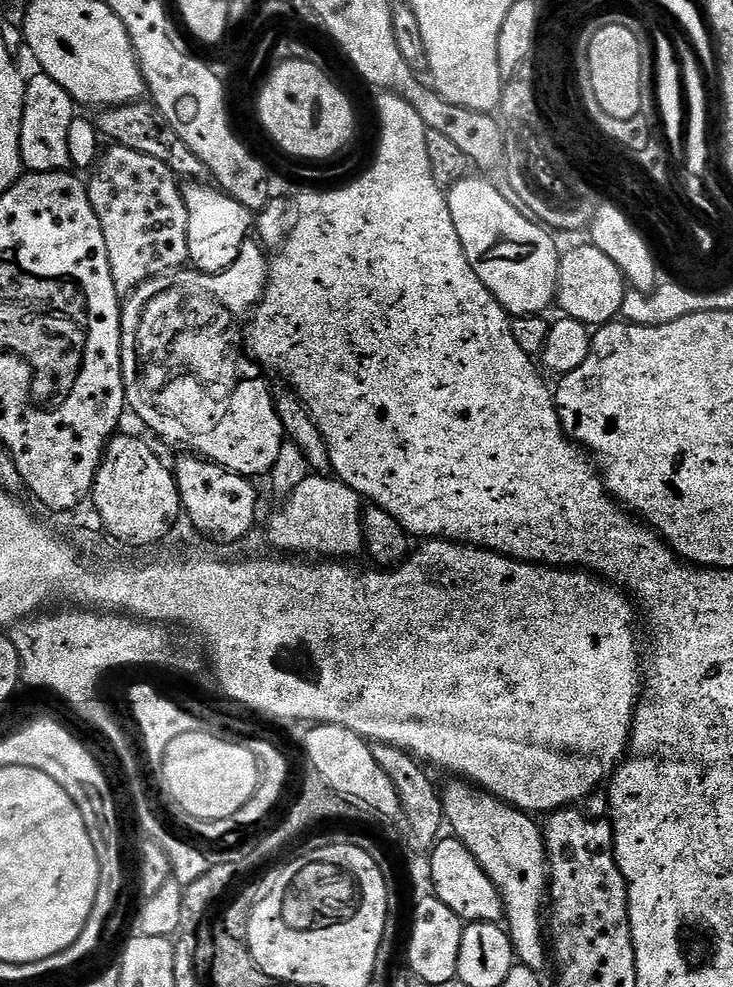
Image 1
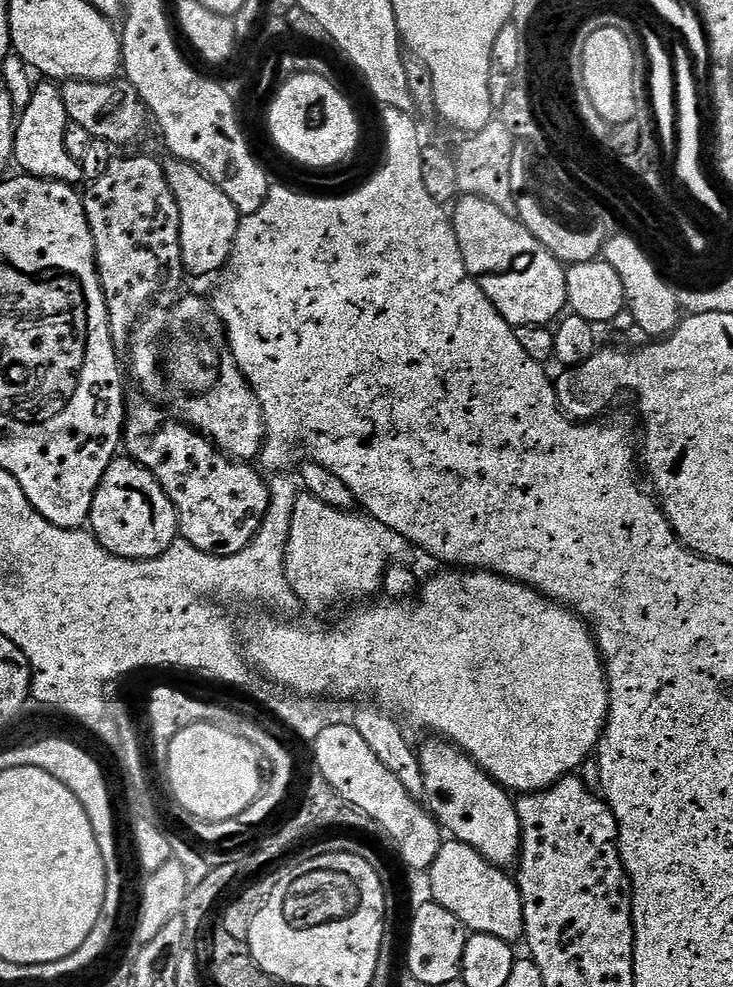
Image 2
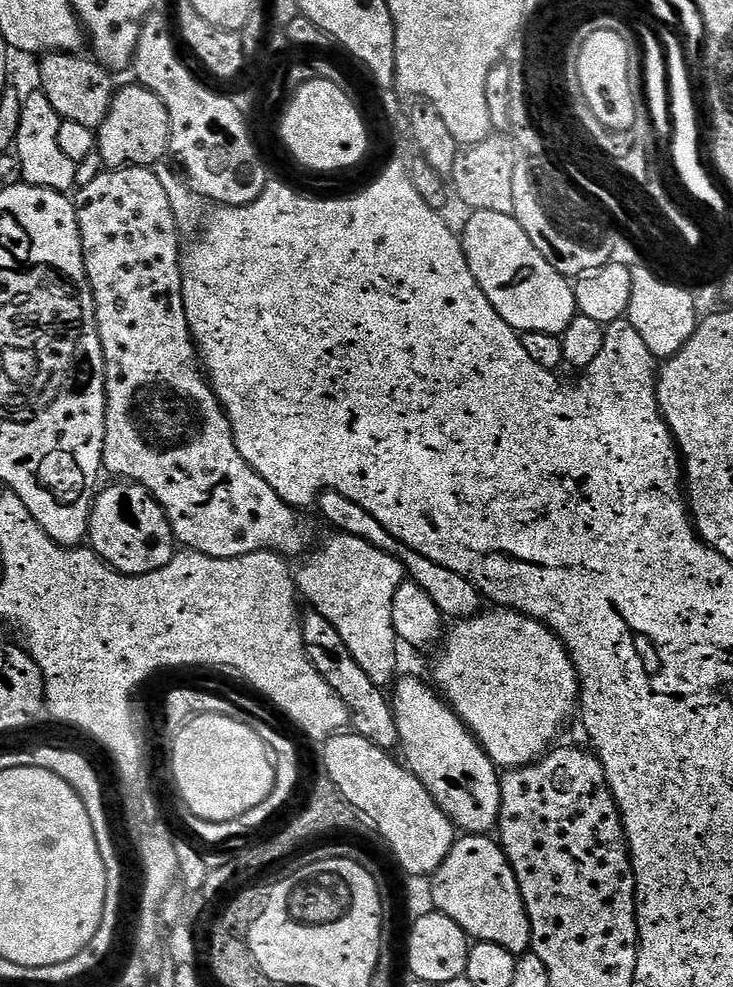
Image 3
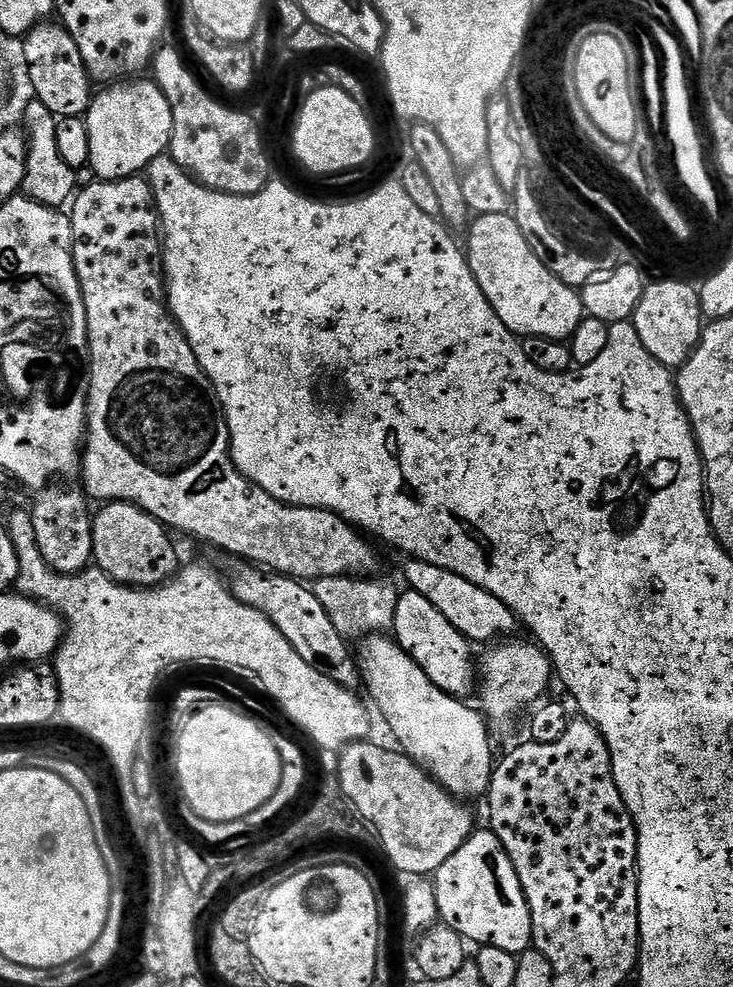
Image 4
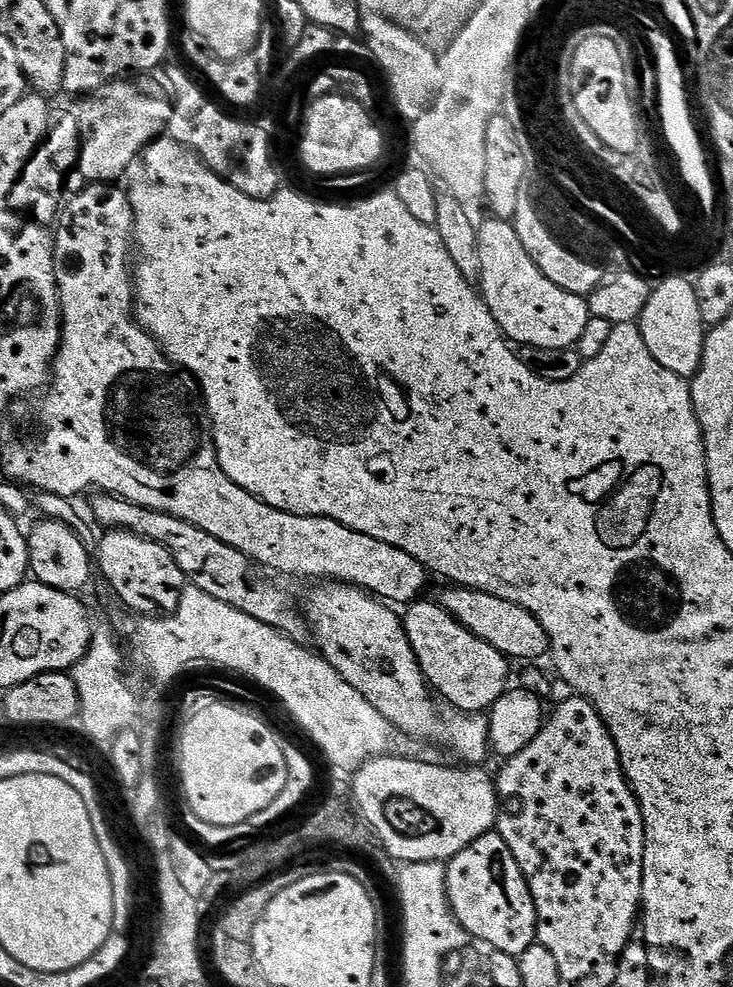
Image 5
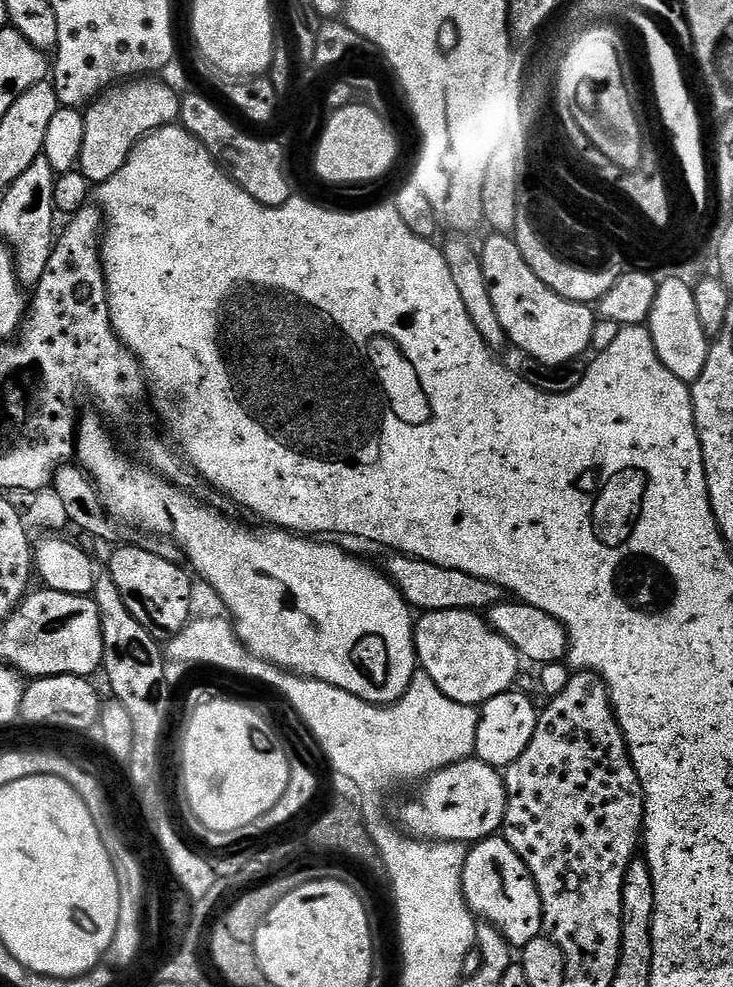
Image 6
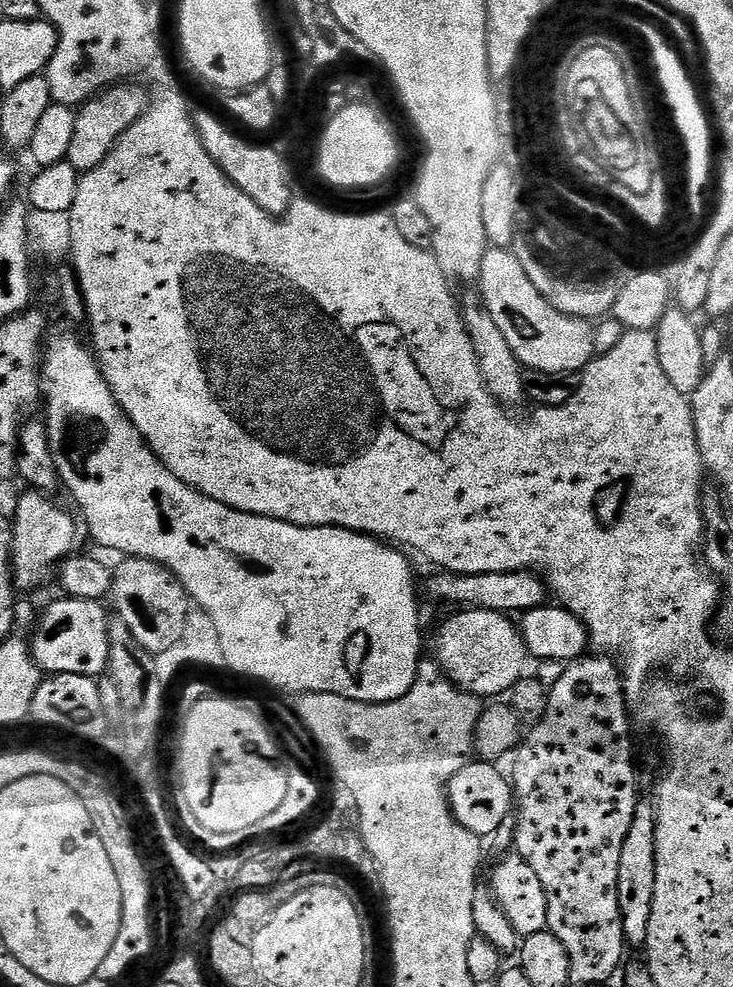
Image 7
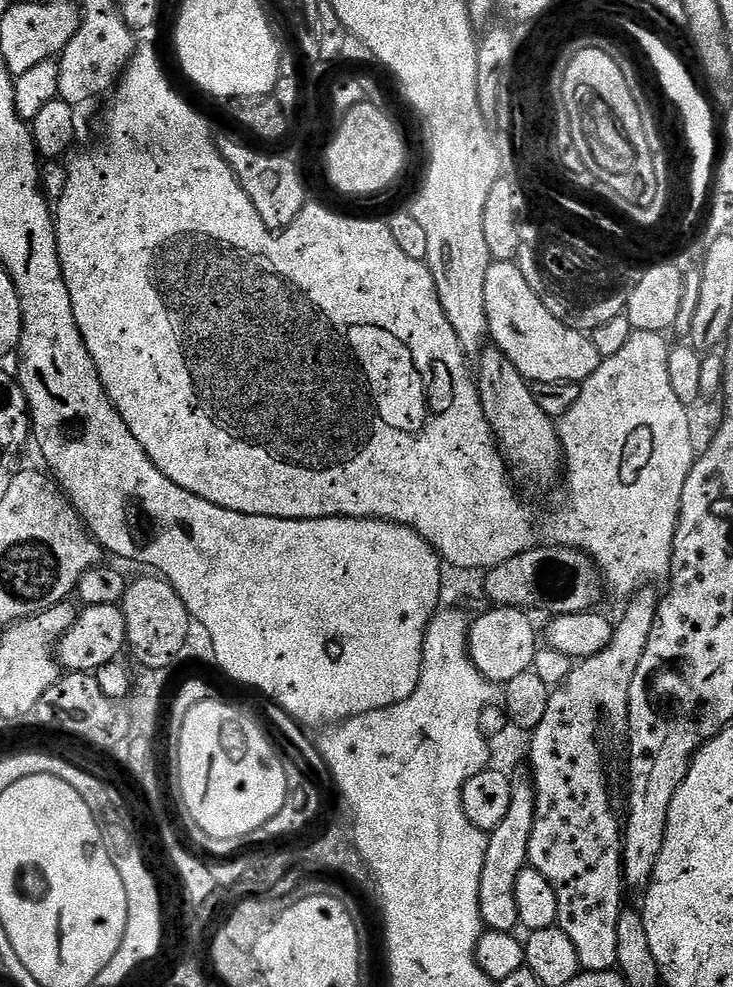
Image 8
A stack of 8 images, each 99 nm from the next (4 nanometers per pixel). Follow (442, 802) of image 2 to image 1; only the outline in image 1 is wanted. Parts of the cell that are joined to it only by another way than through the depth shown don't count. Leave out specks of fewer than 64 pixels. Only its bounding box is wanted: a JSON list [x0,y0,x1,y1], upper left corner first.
[442,778,550,969]

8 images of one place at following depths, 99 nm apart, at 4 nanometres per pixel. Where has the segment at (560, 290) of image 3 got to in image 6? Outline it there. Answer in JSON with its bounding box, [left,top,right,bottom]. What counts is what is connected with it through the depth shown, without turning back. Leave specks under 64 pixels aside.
[479,234,597,364]

